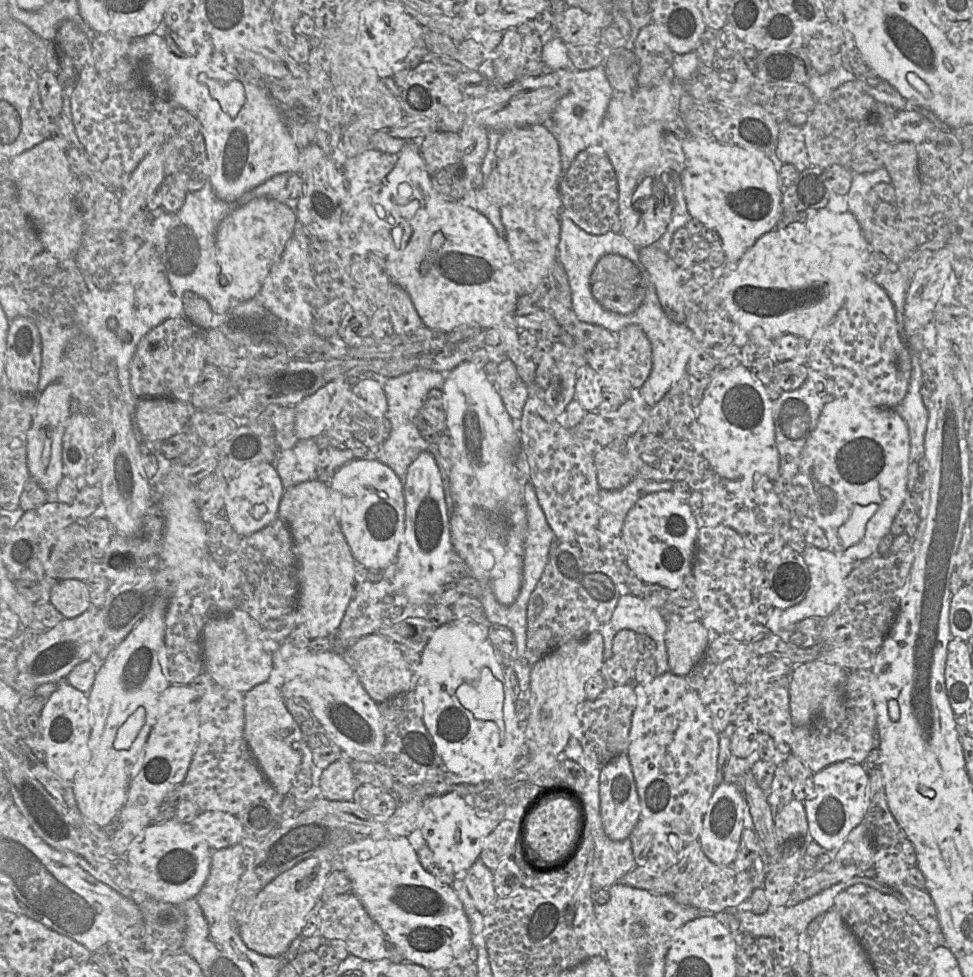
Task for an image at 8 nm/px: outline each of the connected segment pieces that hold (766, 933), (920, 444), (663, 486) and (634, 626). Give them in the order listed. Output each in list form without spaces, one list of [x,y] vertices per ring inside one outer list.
[[[854,876],[852,878],[843,880],[837,884],[834,884],[818,894],[805,899],[801,903],[798,903],[794,906],[781,906],[781,907],[769,907],[769,909],[763,914],[755,914],[746,908],[742,908],[742,906],[736,907],[734,911],[734,915],[737,917],[741,930],[744,933],[751,934],[755,938],[757,937],[768,937],[773,938],[778,932],[786,929],[793,928],[799,934],[805,932],[812,922],[812,920],[824,914],[826,911],[834,908],[835,897],[846,890],[847,888],[855,885],[861,884],[862,876]]]
[[[913,360],[913,370],[908,391],[903,400],[895,406],[896,412],[906,422],[910,435],[910,462],[925,459],[924,440],[928,422],[928,409],[923,403],[921,386],[922,368]]]
[[[634,477],[619,490],[600,489],[598,496],[598,529],[609,537],[621,535],[629,510],[643,496],[661,490],[671,490],[673,482]]]
[[[633,594],[621,595],[611,619],[601,629],[604,641],[604,660],[610,659],[613,656],[613,639],[622,629],[630,629],[636,634],[646,634],[651,637],[656,644],[654,658],[657,675],[669,671],[665,644],[667,622],[659,609]]]

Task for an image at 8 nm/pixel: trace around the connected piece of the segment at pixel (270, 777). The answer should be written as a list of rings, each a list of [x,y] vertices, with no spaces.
[[[269,681],[258,684],[243,695],[246,743],[270,785],[286,796],[302,760],[301,745],[305,742],[305,737],[287,710],[279,689]]]

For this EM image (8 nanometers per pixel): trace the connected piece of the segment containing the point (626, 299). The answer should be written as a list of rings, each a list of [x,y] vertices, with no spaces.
[[[607,254],[598,260],[591,274],[590,287],[604,309],[621,315],[634,313],[646,296],[640,268],[618,254]]]

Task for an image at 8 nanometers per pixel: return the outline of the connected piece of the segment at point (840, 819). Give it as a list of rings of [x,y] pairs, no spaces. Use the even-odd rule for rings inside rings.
[[[834,761],[813,773],[813,792],[803,801],[808,837],[827,851],[837,850],[849,833],[864,822],[869,807],[869,776],[861,764]]]

